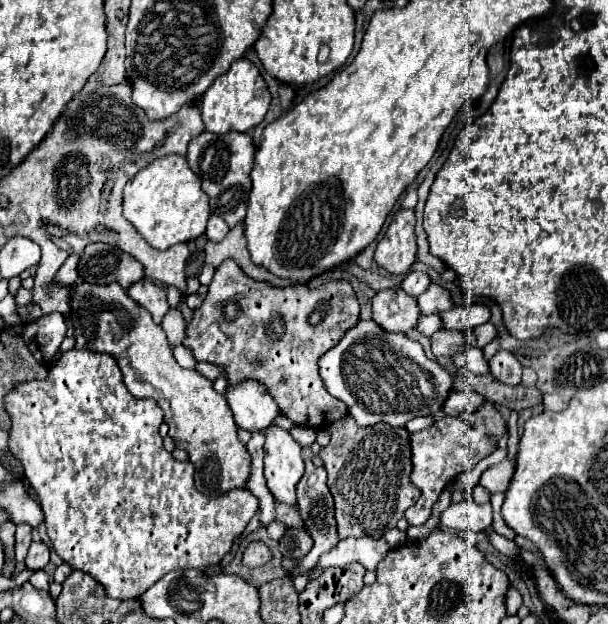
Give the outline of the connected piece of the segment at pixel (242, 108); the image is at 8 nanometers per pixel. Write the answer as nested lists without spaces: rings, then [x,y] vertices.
[[[241,58],[231,64],[227,74],[219,76],[215,84],[209,86],[209,90],[201,98],[201,116],[205,130],[213,134],[227,134],[227,132],[247,132],[249,128],[255,128],[263,122],[267,110],[271,104],[271,94],[267,90],[265,80],[261,78],[255,64]]]

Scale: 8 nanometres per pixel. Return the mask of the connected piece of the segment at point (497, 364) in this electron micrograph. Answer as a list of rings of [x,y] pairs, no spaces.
[[[499,350],[499,352],[489,360],[489,368],[491,368],[491,376],[493,376],[497,382],[509,384],[509,386],[521,384],[523,366],[519,364],[519,360],[517,360],[511,352]]]

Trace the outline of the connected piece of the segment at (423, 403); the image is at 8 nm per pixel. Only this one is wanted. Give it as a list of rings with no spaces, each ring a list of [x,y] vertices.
[[[361,320],[337,346],[323,354],[319,374],[327,392],[347,404],[349,414],[359,426],[373,426],[377,422],[403,426],[415,416],[429,416],[441,410],[443,400],[453,388],[451,374],[429,360],[421,344],[409,340],[405,334],[385,332],[373,320]]]

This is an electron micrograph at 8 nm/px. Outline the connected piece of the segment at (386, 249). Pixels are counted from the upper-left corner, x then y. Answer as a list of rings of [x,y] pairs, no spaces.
[[[401,208],[375,250],[375,262],[389,274],[407,274],[417,256],[415,214]]]

